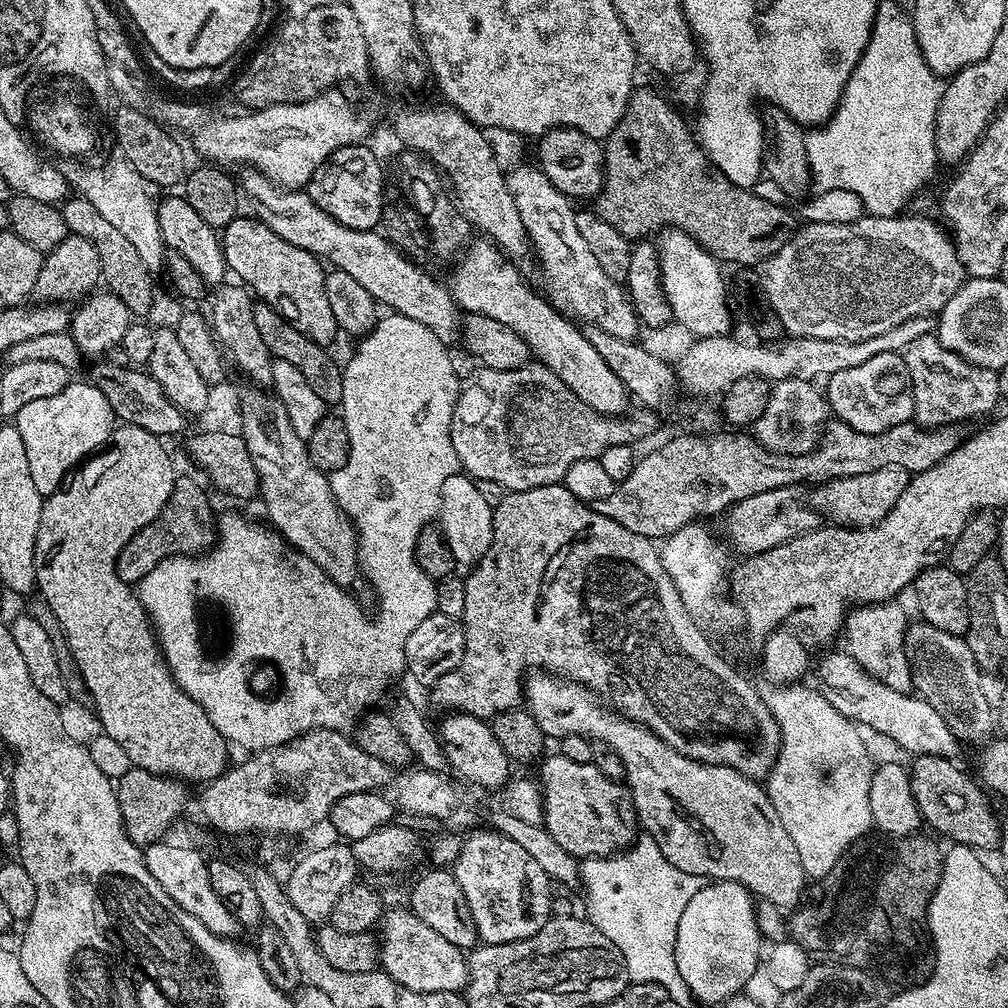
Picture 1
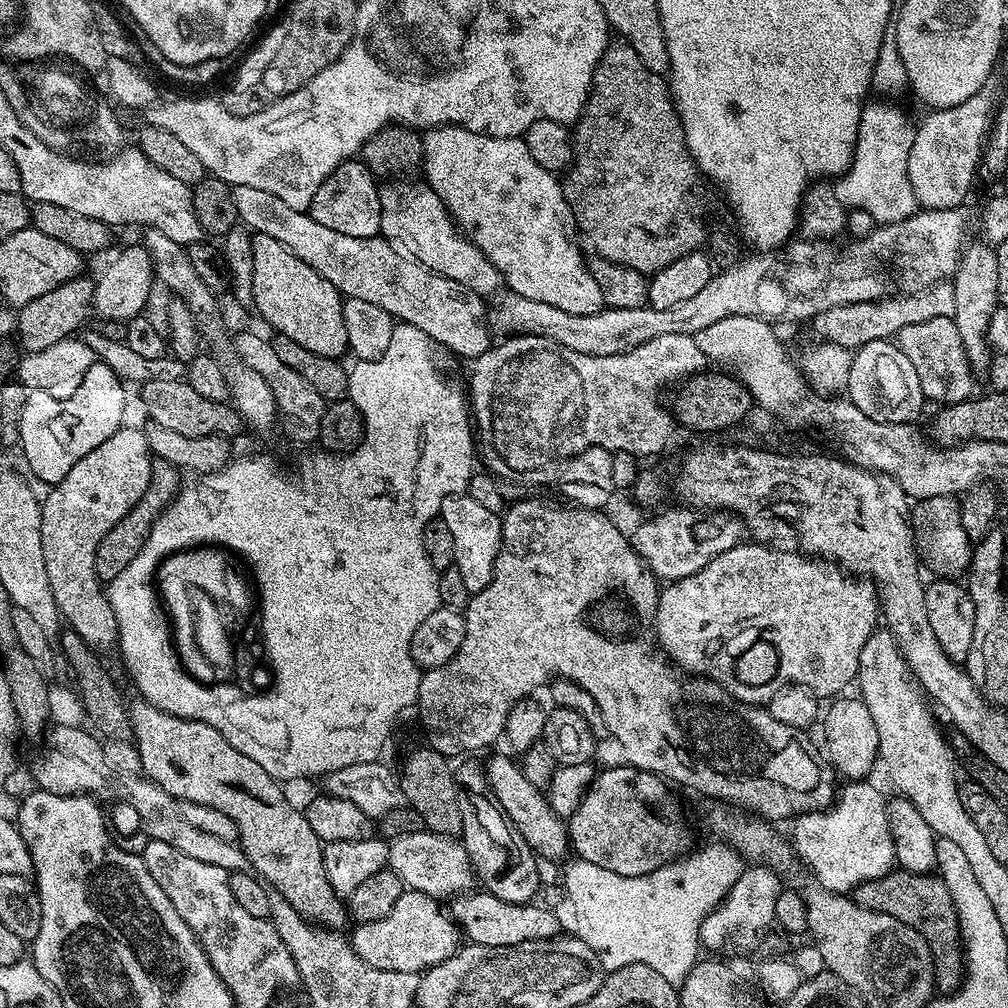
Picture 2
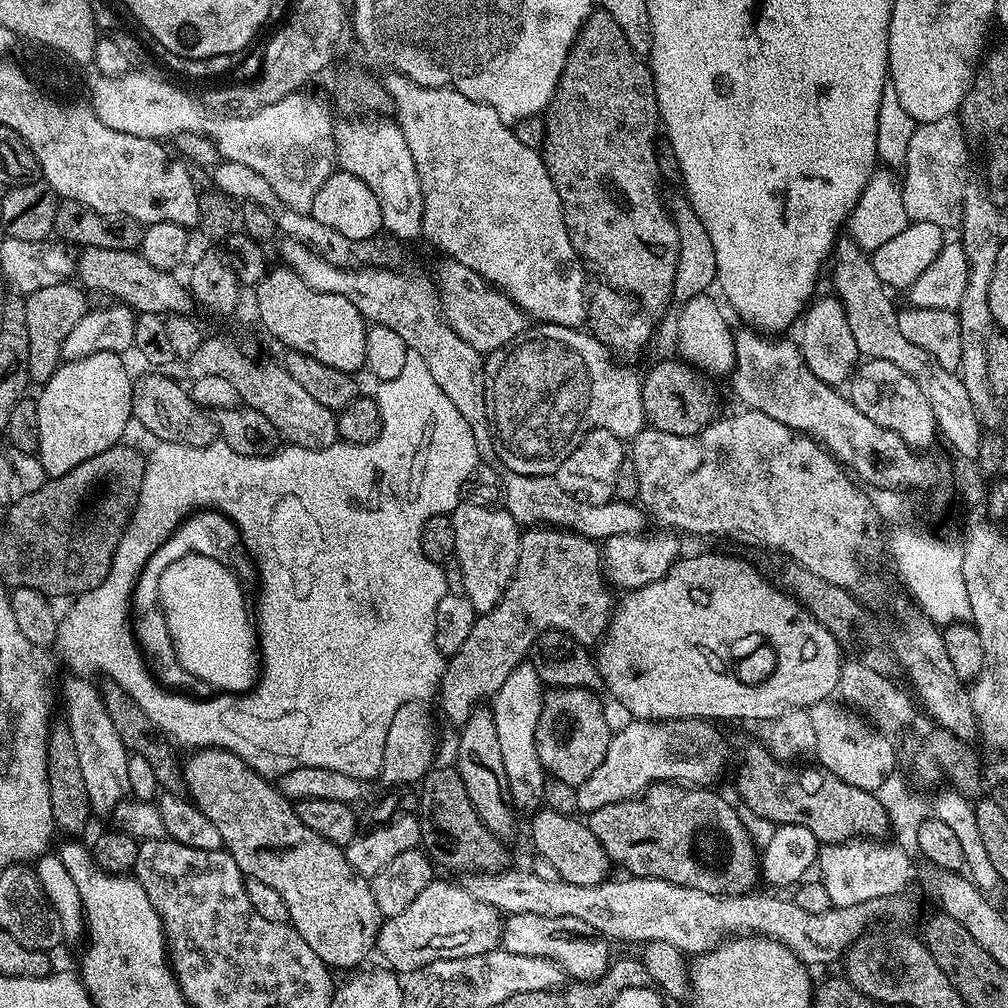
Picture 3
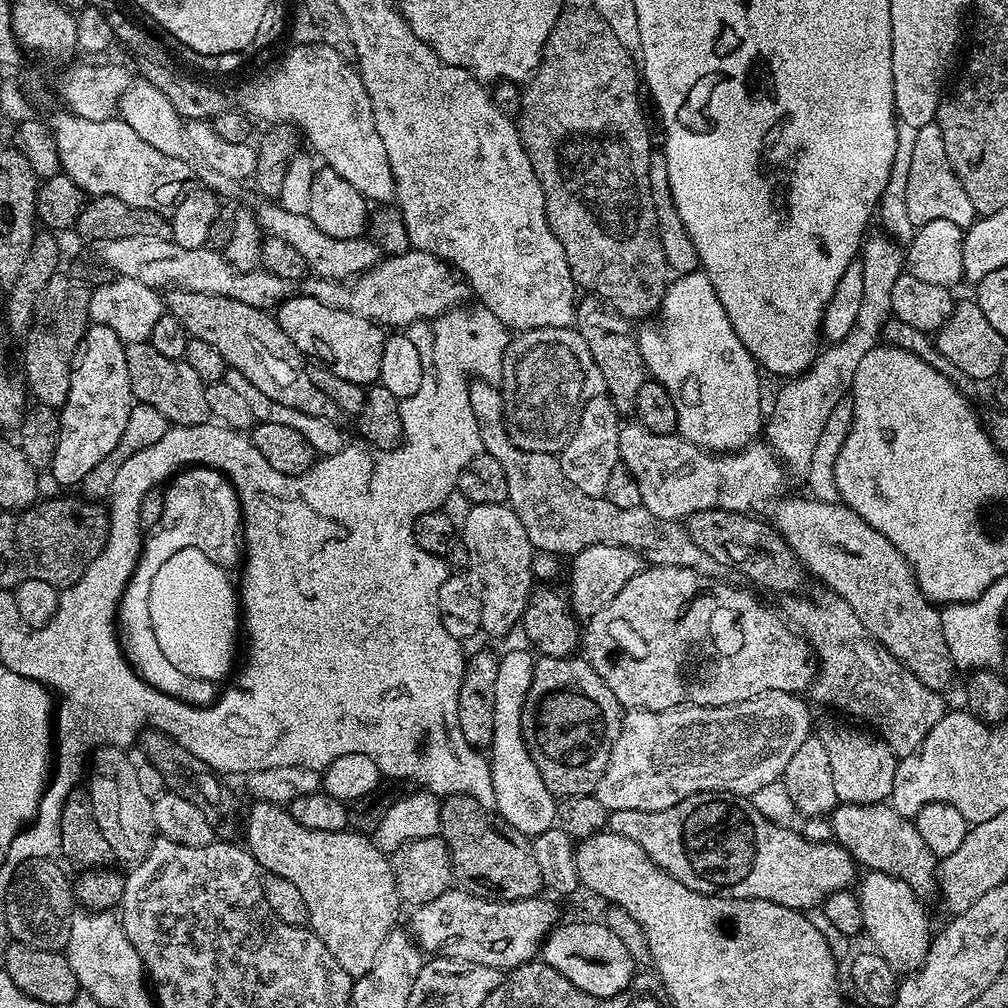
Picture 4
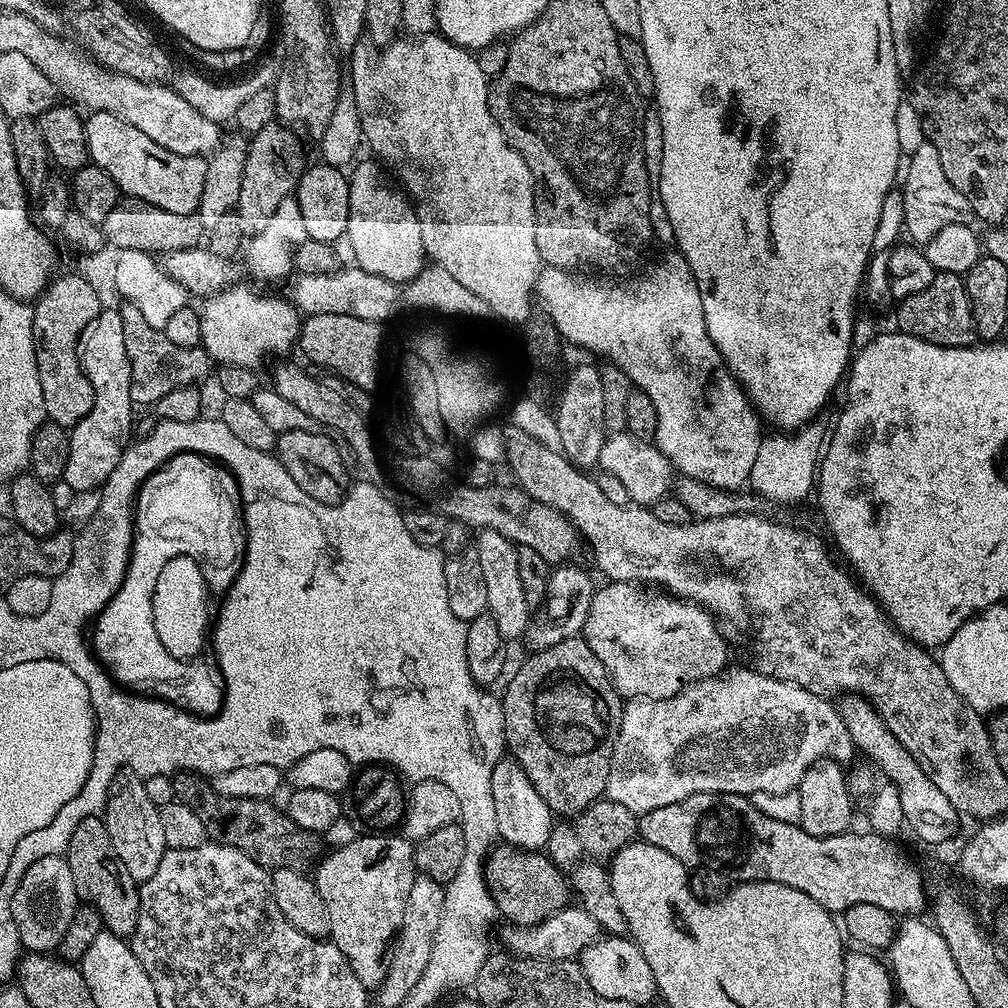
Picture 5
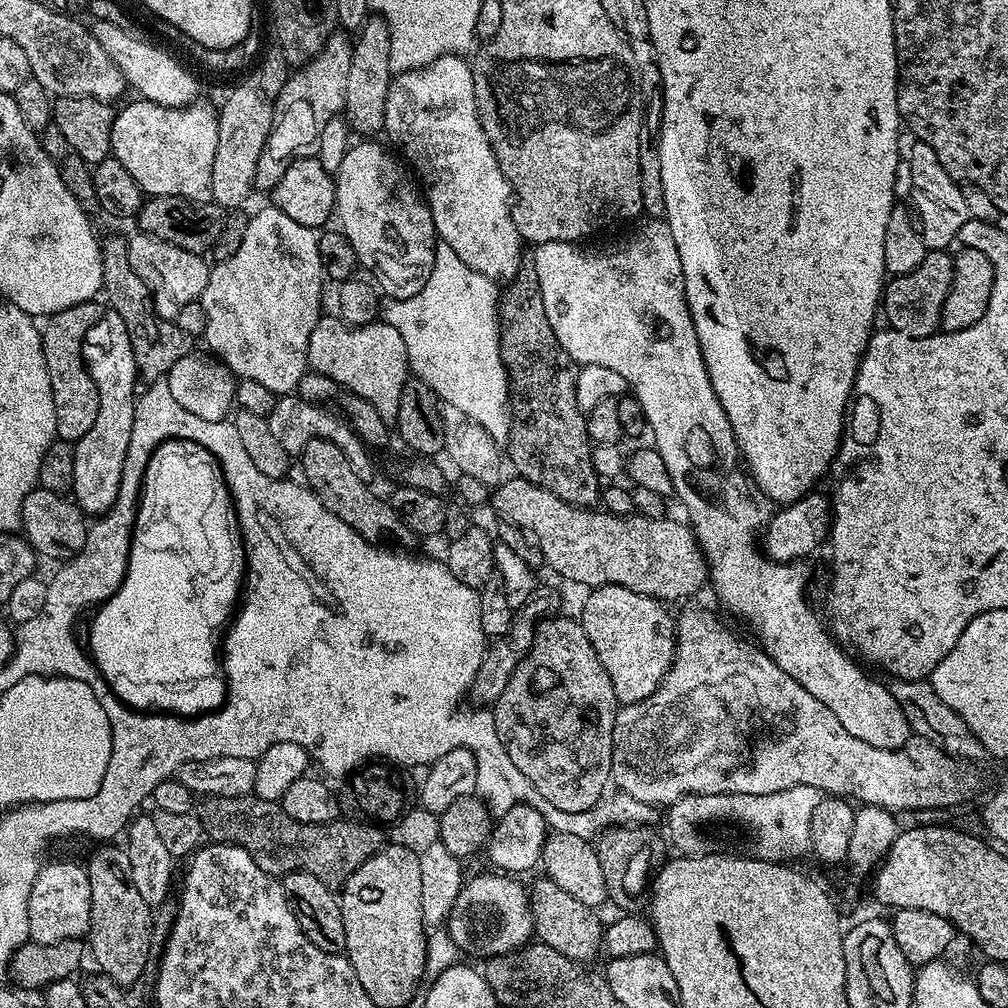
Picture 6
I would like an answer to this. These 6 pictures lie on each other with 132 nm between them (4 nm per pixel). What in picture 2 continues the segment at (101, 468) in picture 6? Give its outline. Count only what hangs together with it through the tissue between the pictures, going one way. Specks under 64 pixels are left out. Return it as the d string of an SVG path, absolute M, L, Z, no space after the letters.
M99 362L92 364L90 370L82 378L78 390L70 394L70 398L59 400L50 398L50 394L45 392L29 391L26 398L26 406L22 406L22 418L20 419L20 442L19 451L24 451L24 460L28 463L28 468L44 483L44 486L51 486L66 478L86 454L95 448L103 448L109 443L108 440L120 428L120 423L124 420L124 388L125 381L120 379L110 366Z

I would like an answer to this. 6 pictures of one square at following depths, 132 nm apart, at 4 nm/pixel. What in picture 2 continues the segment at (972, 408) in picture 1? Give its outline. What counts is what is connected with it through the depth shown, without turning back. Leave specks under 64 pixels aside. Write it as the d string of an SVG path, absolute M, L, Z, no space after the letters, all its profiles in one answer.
M953 317L929 318L927 322L918 322L915 326L902 326L902 330L894 338L894 343L902 350L902 354L906 354L906 358L910 358L914 370L918 370L918 382L922 386L925 401L932 403L933 400L936 406L947 406L962 402L973 395L974 373L966 358L966 350L962 350L962 334L958 334L958 326Z

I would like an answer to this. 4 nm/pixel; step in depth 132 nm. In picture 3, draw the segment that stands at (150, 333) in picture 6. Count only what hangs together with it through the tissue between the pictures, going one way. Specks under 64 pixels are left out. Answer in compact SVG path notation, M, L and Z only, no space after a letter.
M148 370L145 376L132 381L132 418L141 424L157 441L186 446L210 446L217 443L216 421L205 409L192 400L189 389L164 376L163 371Z

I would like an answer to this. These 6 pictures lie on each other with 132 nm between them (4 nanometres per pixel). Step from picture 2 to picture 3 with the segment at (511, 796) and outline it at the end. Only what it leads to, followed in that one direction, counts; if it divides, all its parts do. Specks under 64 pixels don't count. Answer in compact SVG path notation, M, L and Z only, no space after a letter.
M545 807L531 817L532 844L540 851L540 856L553 868L559 879L574 886L594 886L601 884L609 875L610 861L602 842L594 838L583 819L576 820L575 815L558 814L553 808Z

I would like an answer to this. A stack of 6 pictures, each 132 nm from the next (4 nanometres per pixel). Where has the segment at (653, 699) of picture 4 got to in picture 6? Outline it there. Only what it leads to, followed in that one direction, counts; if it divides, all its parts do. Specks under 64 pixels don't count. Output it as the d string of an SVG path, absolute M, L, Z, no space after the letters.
M607 584L601 588L593 588L586 598L585 608L579 616L581 626L586 630L586 638L590 638L590 646L594 646L594 654L598 654L598 662L602 662L602 670L610 674L610 682L614 686L614 694L621 705L637 704L654 694L663 682L676 658L676 625L673 613L668 613L663 603L653 596L638 594L634 590L626 590L622 586Z

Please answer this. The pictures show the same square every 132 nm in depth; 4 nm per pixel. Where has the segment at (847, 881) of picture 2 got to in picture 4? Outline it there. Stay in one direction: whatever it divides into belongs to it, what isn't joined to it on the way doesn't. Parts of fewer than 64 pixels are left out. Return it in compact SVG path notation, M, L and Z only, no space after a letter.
M868 872L865 880L861 879L858 884L858 895L860 897L860 909L862 910L862 918L864 919L863 931L872 935L871 947L875 953L889 963L897 974L915 974L922 965L926 954L932 945L932 937L934 928L928 925L928 916L924 913L924 908L919 904L918 893L910 886L906 886L906 882L902 882L898 878L890 878L881 872Z

